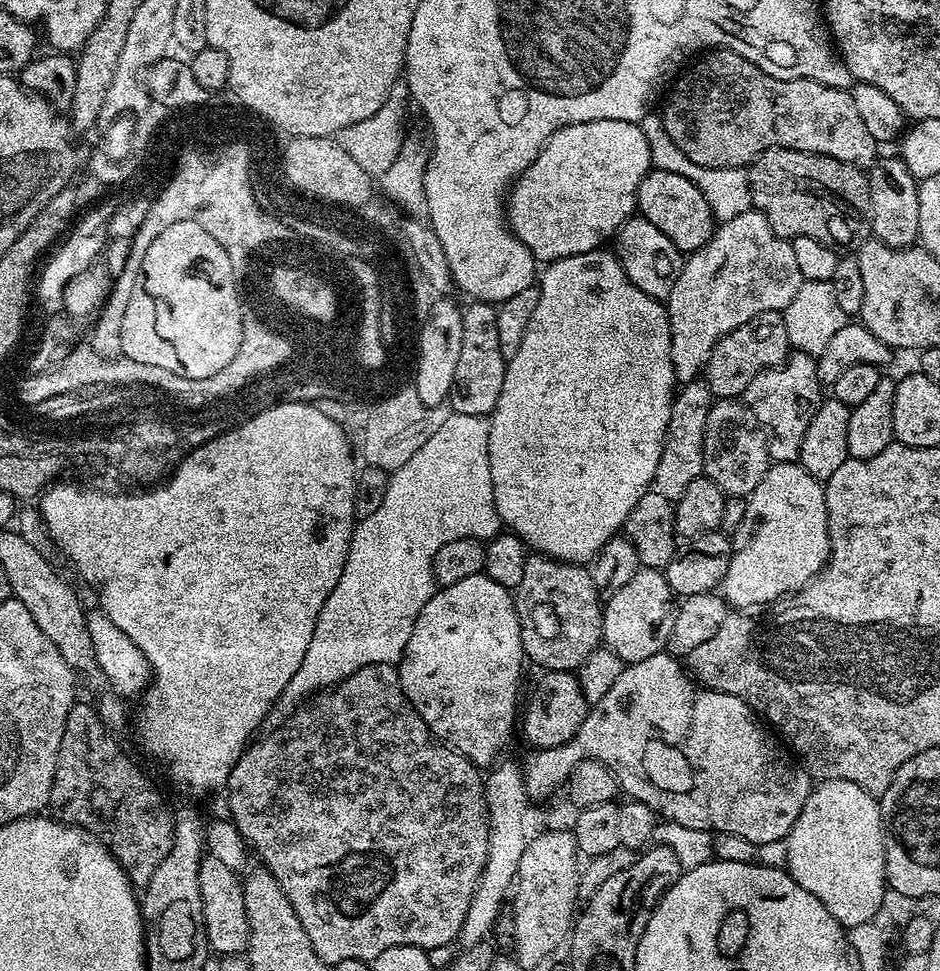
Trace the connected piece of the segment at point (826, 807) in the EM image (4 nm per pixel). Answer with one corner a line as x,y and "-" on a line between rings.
825,780
817,783
813,787
812,793
806,798
806,806
802,806
802,814
798,814
794,826
788,831
786,843
788,846
788,862
786,865
788,875
796,879
798,886
802,886
802,890
810,890
810,894
814,894
814,898
818,898
818,902
822,902
822,906
826,906
826,910
830,910
830,914
834,914
834,918
844,929
851,930
854,926
862,926
862,922
873,922
877,919
876,915
879,914
880,907
884,904
884,892
886,893
884,821
880,818
880,805
877,797
872,796
866,790
862,790
862,786
858,786
854,782

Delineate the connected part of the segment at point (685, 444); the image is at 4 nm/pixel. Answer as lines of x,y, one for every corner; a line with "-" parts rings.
703,380
685,383
673,399
671,418
663,442
662,457
659,458
658,466
655,467
652,487
654,492
671,502
682,496
682,492
694,478
703,475
704,428
706,414
709,413
713,403
713,394

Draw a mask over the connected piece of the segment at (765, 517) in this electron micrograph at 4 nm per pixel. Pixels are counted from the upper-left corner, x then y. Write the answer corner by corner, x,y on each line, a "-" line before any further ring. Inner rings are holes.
773,463
766,478
758,482
756,489
746,499
746,514
738,530
730,536
732,557
722,585
724,599
736,610
752,610
755,604
768,604
771,600
779,601
799,592
824,568
830,550
824,485
800,467
799,463

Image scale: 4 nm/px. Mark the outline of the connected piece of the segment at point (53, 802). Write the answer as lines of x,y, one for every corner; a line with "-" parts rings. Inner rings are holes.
78,702
66,714
66,730
62,730
62,746
58,746
58,758
54,770
54,782
50,786
48,803
55,819
63,820
82,828
95,836
111,852
120,868
137,889
143,890
154,870
162,866
162,858
170,854
174,842
174,816
168,813
164,800
144,772
120,749
120,744
112,736
107,724
102,722
99,711
84,702

